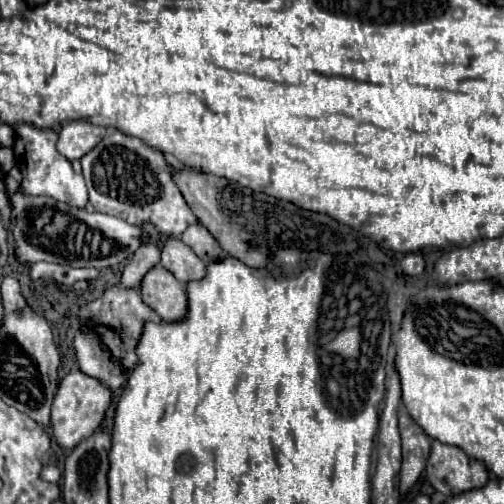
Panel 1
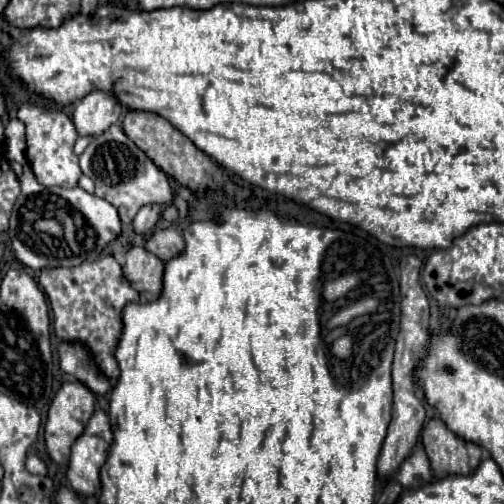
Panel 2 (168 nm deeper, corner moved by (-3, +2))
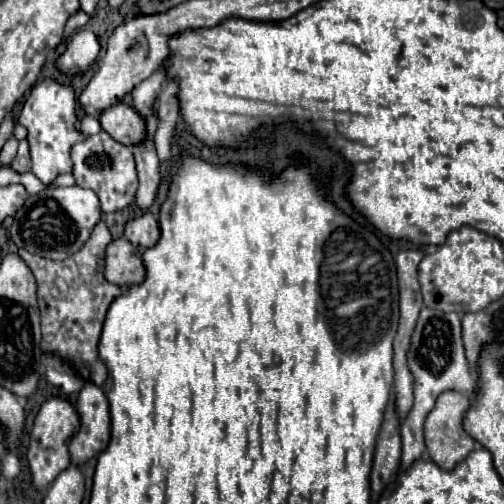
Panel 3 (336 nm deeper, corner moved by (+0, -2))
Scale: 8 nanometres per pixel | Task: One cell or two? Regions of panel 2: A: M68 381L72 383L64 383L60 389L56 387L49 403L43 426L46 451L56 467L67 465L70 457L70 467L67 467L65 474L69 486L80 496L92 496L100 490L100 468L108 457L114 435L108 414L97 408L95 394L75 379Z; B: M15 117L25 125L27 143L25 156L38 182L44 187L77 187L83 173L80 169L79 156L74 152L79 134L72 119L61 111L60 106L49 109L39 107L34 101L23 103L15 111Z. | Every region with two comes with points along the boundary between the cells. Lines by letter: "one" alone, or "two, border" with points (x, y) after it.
A: two, border (97, 408), (87, 420), (81, 433), (70, 445), (70, 456)
B: one

